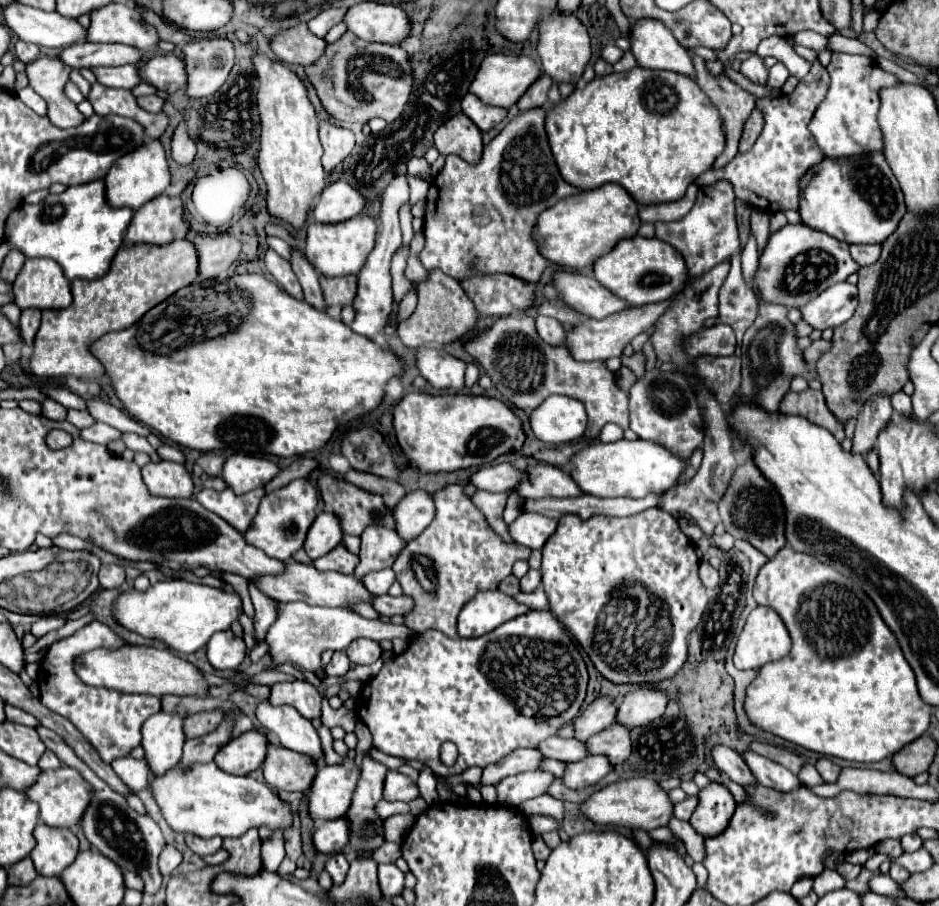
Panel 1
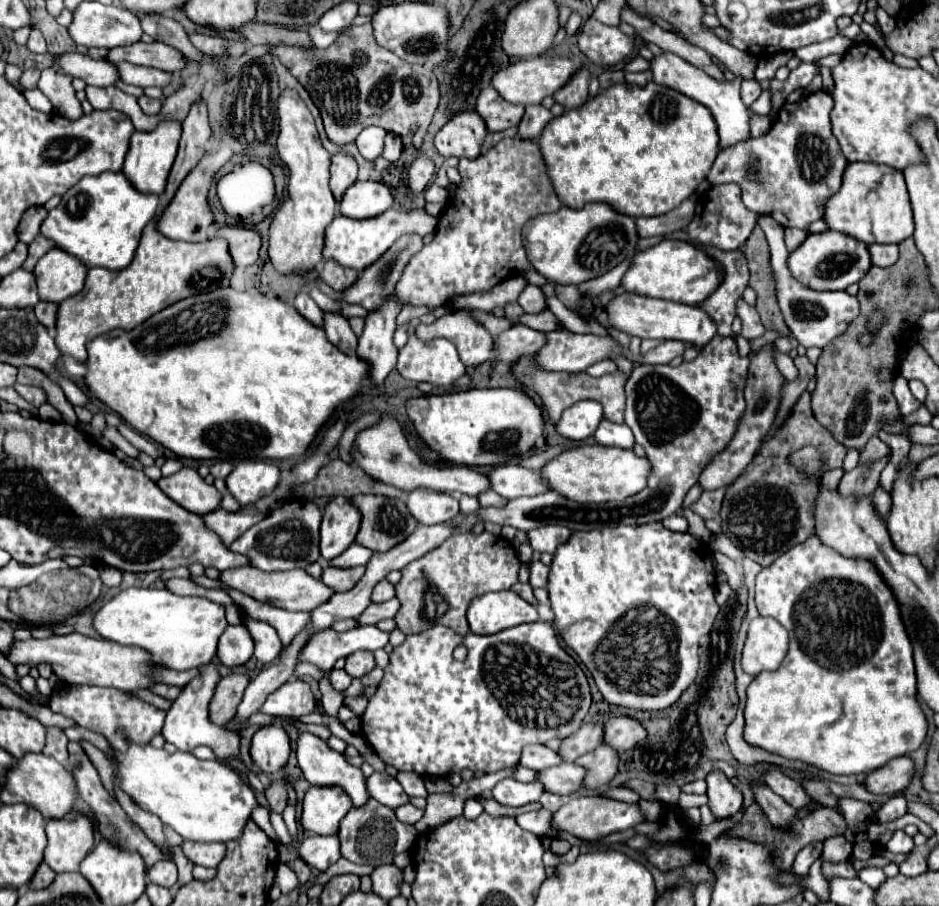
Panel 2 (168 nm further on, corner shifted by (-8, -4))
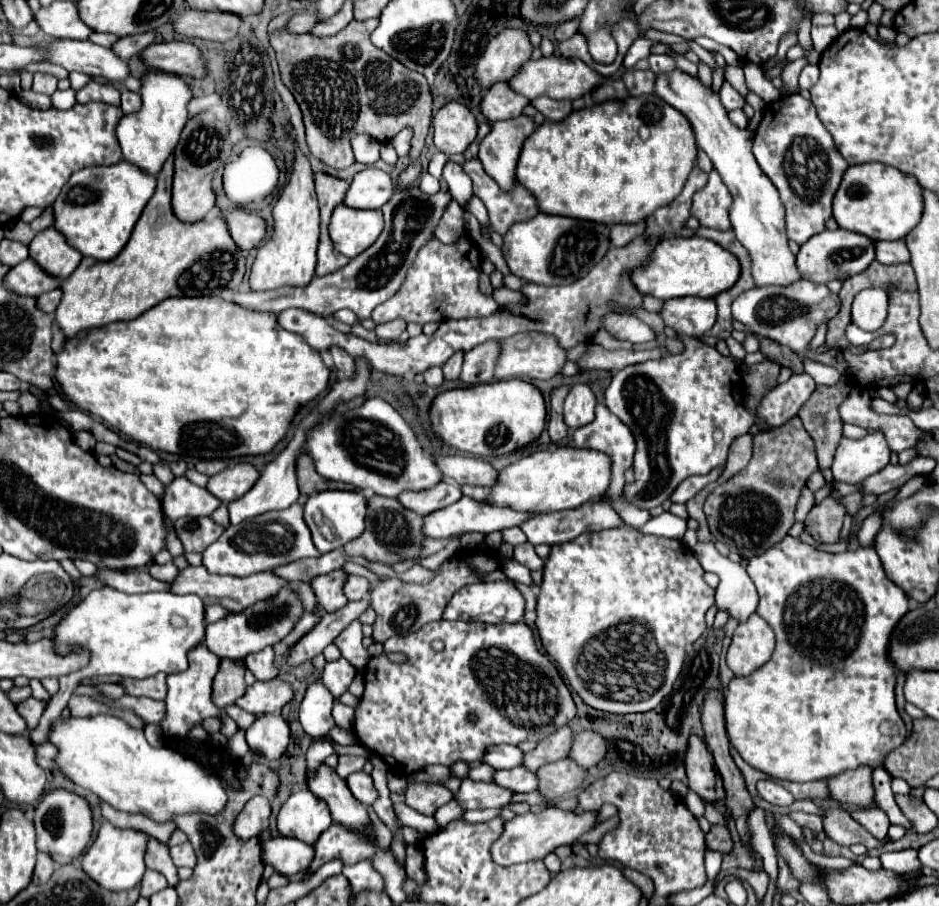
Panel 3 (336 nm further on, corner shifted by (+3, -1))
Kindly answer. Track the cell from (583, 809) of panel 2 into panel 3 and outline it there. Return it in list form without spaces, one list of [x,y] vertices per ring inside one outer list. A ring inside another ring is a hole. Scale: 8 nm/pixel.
[[[549,807],[537,815],[533,815],[531,811],[525,815],[519,815],[503,823],[503,833],[491,845],[491,859],[497,865],[515,865],[515,863],[527,863],[535,859],[545,859],[545,855],[553,853],[557,847],[569,845],[577,837],[587,833],[595,823],[595,815],[597,813],[575,815],[573,811],[565,811],[559,807]]]

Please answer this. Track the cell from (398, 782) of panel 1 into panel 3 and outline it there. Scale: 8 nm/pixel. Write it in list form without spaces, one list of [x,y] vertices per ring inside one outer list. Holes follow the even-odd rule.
[[[359,771],[359,773],[351,773],[347,779],[345,779],[349,791],[353,793],[353,797],[357,801],[361,801],[363,805],[371,805],[375,799],[377,799],[377,791],[373,787],[373,779],[371,775]]]

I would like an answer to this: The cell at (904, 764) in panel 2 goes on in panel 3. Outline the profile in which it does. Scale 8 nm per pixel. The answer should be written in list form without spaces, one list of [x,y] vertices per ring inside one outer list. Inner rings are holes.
[[[857,767],[853,771],[843,771],[827,779],[829,795],[837,803],[851,803],[857,807],[869,807],[873,803],[871,767]]]

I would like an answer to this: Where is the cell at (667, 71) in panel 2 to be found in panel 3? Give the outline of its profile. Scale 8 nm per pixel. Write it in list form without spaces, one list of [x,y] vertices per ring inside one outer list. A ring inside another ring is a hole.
[[[683,71],[659,75],[655,81],[655,93],[687,117],[687,121],[693,127],[697,145],[709,155],[713,167],[721,175],[723,183],[729,187],[733,197],[733,205],[729,207],[731,227],[737,239],[743,243],[743,247],[747,247],[751,255],[755,283],[787,287],[801,281],[803,277],[797,271],[795,255],[789,251],[787,245],[783,203],[779,199],[779,193],[775,191],[775,185],[767,179],[767,175],[763,175],[763,171],[759,171],[755,157],[751,153],[753,133],[733,127],[733,123],[727,117],[727,111],[723,111],[723,105],[719,103],[719,95],[713,93],[713,89],[705,89],[699,79],[693,79]]]

